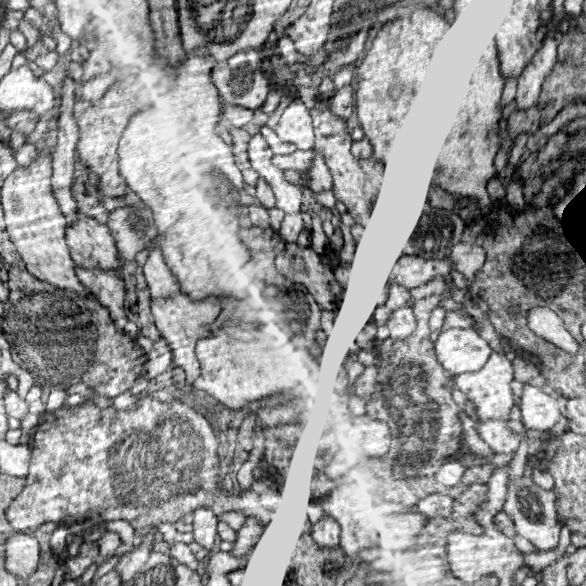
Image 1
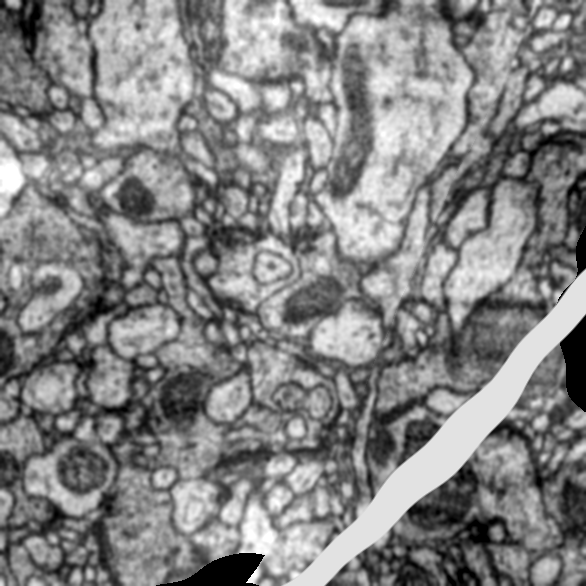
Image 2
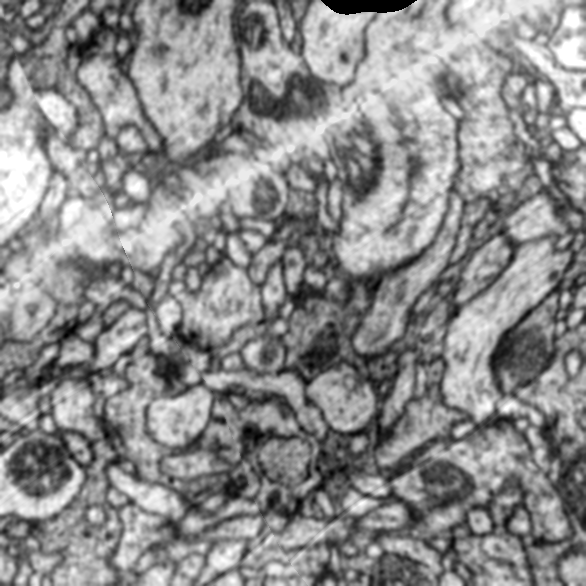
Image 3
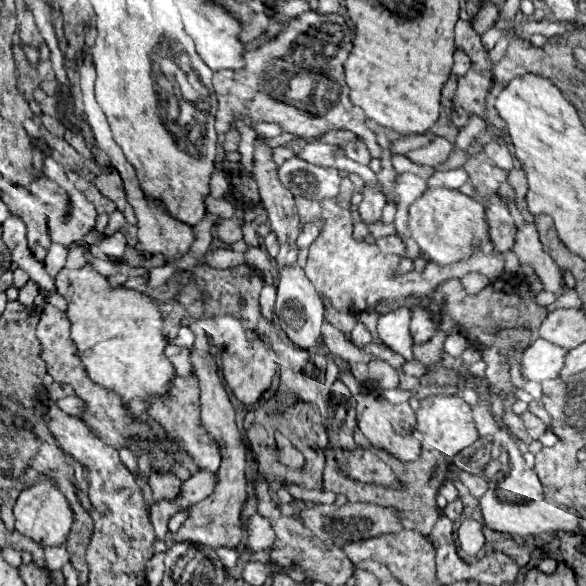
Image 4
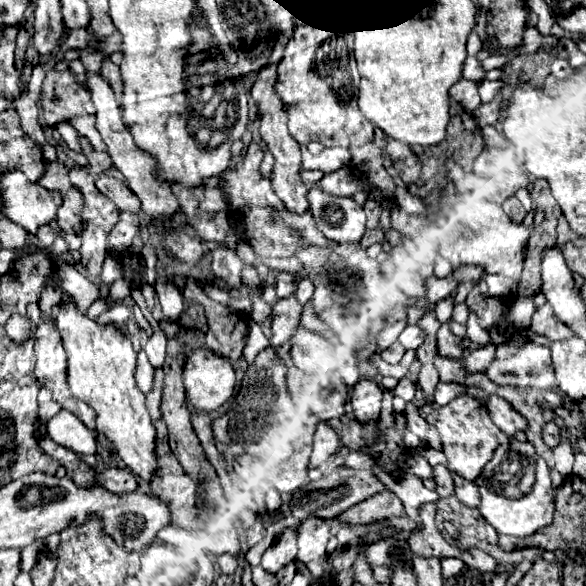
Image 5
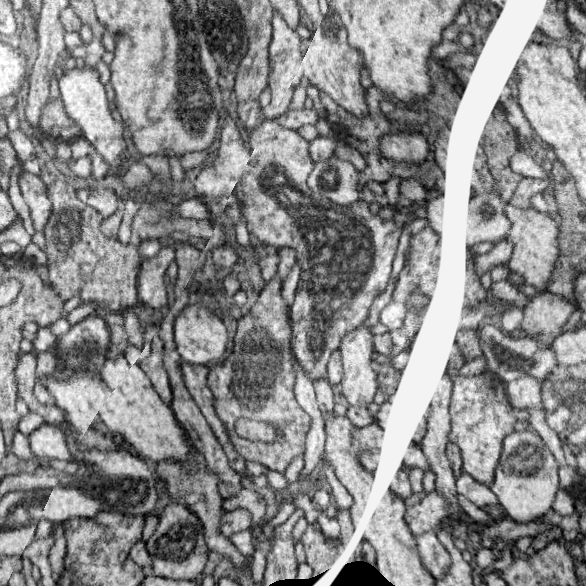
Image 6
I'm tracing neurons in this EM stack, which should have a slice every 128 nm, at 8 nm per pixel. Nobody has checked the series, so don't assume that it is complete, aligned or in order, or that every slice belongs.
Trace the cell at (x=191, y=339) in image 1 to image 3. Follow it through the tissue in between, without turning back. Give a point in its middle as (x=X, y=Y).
(x=385, y=322)

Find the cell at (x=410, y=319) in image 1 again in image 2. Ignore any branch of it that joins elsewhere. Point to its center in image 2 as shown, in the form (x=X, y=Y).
(x=194, y=301)

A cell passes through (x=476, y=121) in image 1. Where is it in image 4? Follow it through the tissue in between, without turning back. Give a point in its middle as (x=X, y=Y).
(x=407, y=50)

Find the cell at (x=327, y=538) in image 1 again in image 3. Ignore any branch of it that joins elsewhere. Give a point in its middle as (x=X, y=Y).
(x=225, y=556)

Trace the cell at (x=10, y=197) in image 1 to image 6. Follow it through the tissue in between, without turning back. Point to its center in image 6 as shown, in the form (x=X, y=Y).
(x=124, y=396)

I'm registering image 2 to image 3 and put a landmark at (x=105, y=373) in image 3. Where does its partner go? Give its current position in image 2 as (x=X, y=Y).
(x=141, y=360)

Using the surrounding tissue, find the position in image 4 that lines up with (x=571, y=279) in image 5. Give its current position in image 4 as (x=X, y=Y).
(x=570, y=290)

